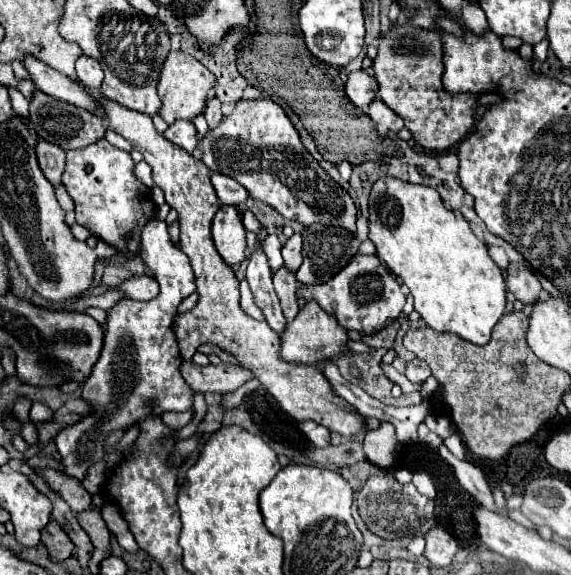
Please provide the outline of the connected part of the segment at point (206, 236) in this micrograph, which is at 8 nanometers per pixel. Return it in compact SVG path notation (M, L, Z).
M94 91L94 99L98 101L98 107L102 109L104 119L108 121L108 127L118 135L122 135L124 139L128 139L132 147L144 155L144 161L156 173L154 183L164 191L166 203L178 211L180 249L190 259L196 277L196 293L200 295L194 309L190 309L184 315L176 315L174 319L174 333L180 345L181 358L190 361L200 343L216 343L222 349L230 351L238 361L252 367L254 375L268 389L268 393L274 397L281 409L296 421L310 419L346 437L366 433L368 431L366 417L360 415L354 407L350 407L350 403L346 403L340 395L332 391L328 379L322 375L320 369L280 361L278 333L272 331L268 323L256 321L240 309L238 279L232 267L224 263L224 259L220 257L220 253L212 243L210 227L212 227L212 217L220 207L220 203L210 183L210 169L202 161L194 159L190 153L182 151L182 147L164 139L164 135L156 131L152 117L132 111L124 105L118 105L102 97L98 91Z

